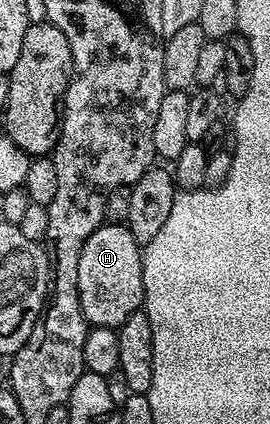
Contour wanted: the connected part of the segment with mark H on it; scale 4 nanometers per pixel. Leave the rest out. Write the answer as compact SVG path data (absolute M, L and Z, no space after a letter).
M117 221L106 222L83 245L83 253L79 253L79 305L83 309L83 317L90 327L120 327L131 313L142 310L145 301L143 289L143 254L142 244L135 241L135 237L129 232L128 226Z

